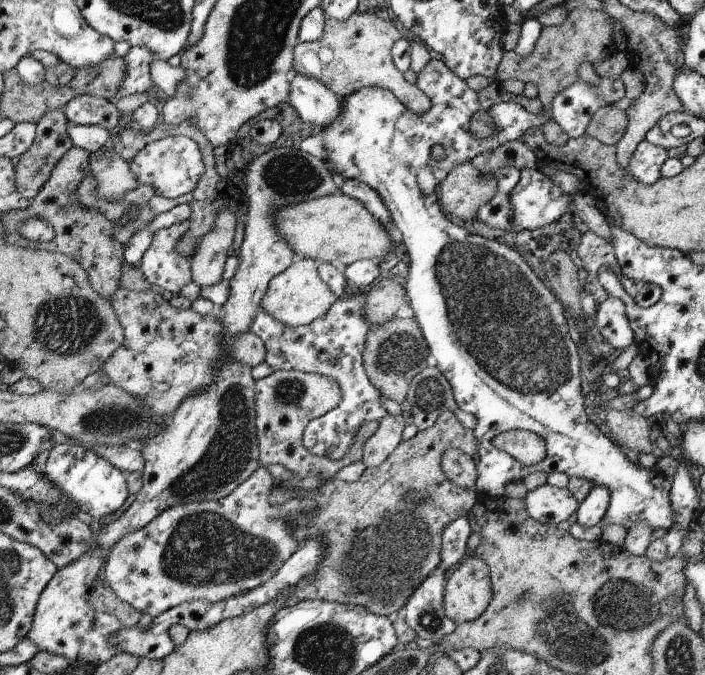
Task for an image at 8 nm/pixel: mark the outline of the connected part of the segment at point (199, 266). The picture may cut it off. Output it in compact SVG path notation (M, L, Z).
M223 210L216 221L215 230L202 238L191 265L192 281L196 285L207 288L222 280L236 225L234 212Z

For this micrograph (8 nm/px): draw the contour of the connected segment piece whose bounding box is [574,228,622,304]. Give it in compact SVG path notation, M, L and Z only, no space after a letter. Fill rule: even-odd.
M584 228L574 246L579 251L579 256L582 259L582 268L588 272L584 291L585 293L590 292L597 304L600 304L600 302L606 300L608 293L598 280L598 270L602 266L610 266L610 270L614 274L620 276L622 273L612 243L606 242L604 238L600 238L600 236L596 236L592 231Z

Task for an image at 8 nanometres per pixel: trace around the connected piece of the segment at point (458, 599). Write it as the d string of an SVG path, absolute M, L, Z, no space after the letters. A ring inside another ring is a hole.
M468 556L447 576L444 612L456 625L478 618L488 608L493 592L486 562Z

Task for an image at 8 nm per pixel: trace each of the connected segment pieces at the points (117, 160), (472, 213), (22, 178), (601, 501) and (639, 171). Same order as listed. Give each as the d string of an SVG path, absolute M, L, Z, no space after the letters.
M100 149L95 153L91 153L89 169L92 170L92 174L98 180L100 198L108 198L112 201L122 200L126 196L126 192L130 192L130 190L134 190L139 186L130 165L115 150L102 151Z
M466 160L439 184L439 205L446 214L471 222L478 219L478 210L494 198L496 190L496 178L476 172L472 162Z
M62 109L50 110L35 124L35 139L32 146L22 154L18 165L15 167L15 184L19 193L32 200L39 192L42 186L48 182L52 169L58 164L62 156L73 147L72 139L66 132L69 120L66 118Z
M594 485L590 494L579 503L576 522L584 528L596 526L604 518L610 502L610 490L606 486Z
M642 140L630 158L626 170L630 170L638 182L650 186L662 177L662 163L668 160L668 156L666 148Z

